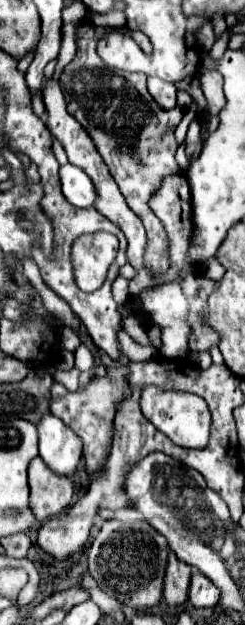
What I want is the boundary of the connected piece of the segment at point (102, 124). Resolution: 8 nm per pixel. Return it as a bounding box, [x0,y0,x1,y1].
[59,25,185,274]

